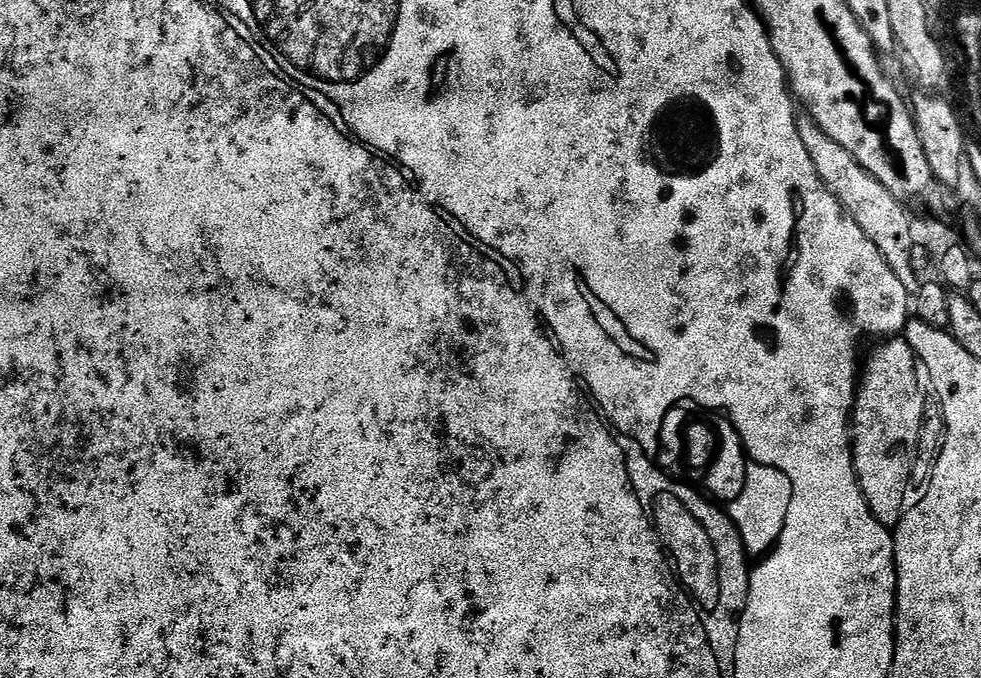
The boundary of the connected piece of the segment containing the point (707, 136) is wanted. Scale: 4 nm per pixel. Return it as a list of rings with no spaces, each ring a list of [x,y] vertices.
[[[676,96],[676,100],[668,100],[668,104],[652,116],[652,124],[648,124],[648,132],[644,132],[642,138],[644,160],[648,160],[664,180],[696,180],[704,176],[704,172],[712,172],[720,161],[720,120],[716,120],[712,104],[700,100],[700,96]]]

